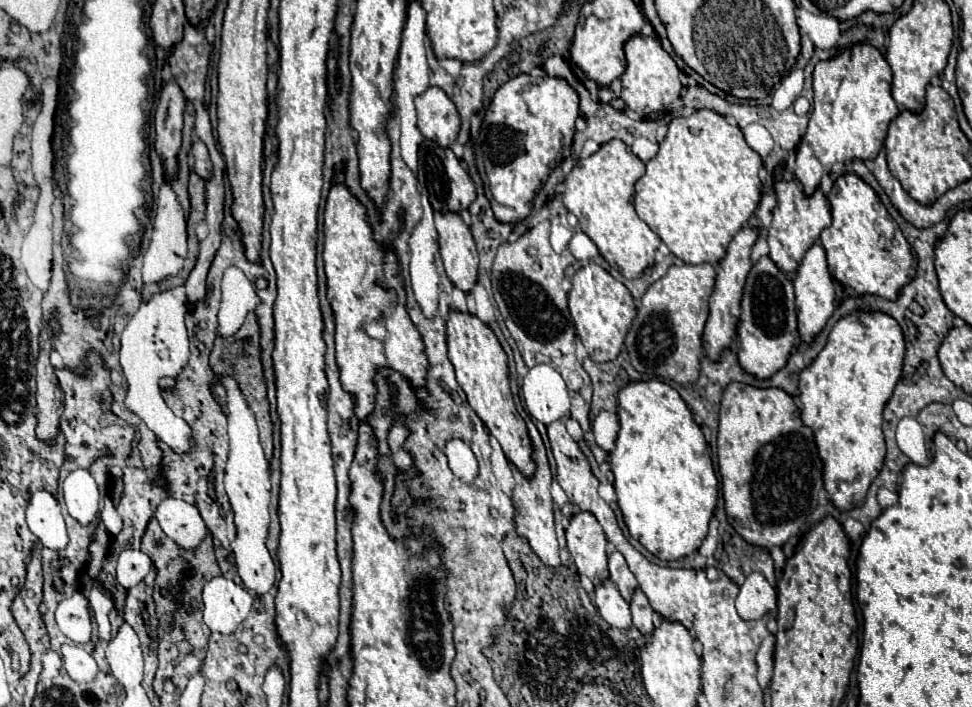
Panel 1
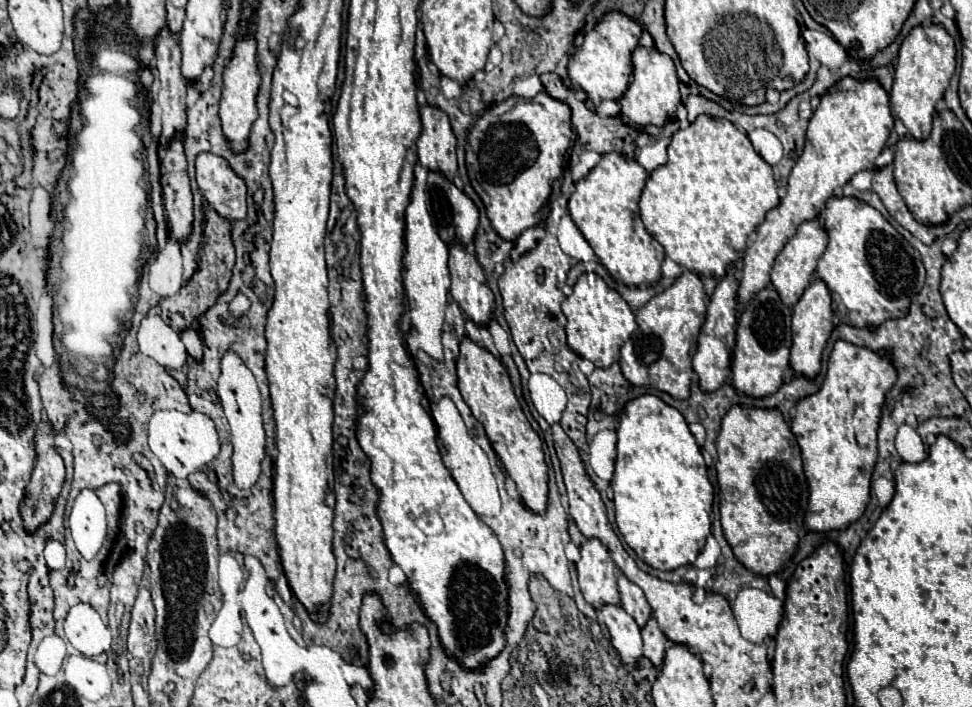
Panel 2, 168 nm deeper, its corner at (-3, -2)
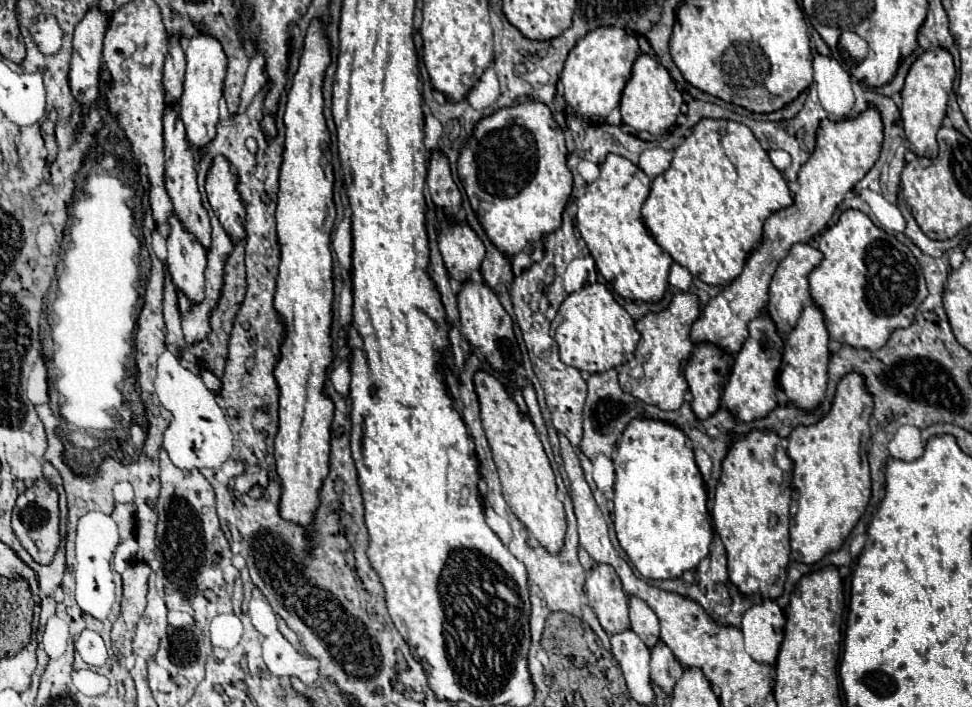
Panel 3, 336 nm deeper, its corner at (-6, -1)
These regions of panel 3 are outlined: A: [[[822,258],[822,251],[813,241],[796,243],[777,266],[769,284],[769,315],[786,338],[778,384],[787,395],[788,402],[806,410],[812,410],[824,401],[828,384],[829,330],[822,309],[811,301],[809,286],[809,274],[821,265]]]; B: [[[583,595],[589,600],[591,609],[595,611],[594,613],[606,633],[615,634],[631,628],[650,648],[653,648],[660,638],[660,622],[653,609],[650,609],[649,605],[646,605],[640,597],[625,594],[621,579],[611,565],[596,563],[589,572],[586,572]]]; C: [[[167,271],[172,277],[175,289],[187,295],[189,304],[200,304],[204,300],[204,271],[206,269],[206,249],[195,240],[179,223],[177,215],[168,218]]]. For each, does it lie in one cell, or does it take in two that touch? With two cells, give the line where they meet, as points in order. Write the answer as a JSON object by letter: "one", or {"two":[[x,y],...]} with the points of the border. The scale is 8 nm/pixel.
{"A":{"two":[[810,300],[802,309],[796,323],[785,337]]},"B":{"two":[[628,596],[627,613],[630,627]]},"C":"one"}

